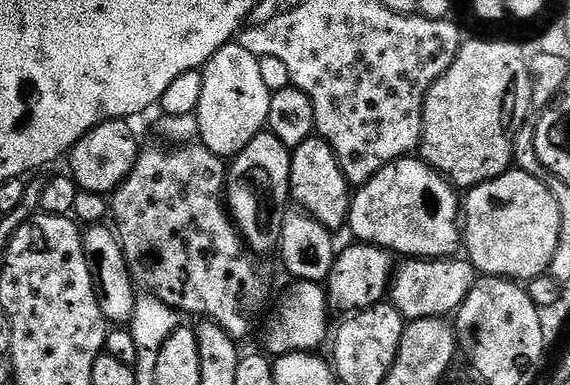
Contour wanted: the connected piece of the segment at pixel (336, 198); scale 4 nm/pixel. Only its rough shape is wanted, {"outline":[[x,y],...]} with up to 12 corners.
{"outline":[[313,137],[292,151],[291,198],[329,231],[347,224],[350,184]]}

